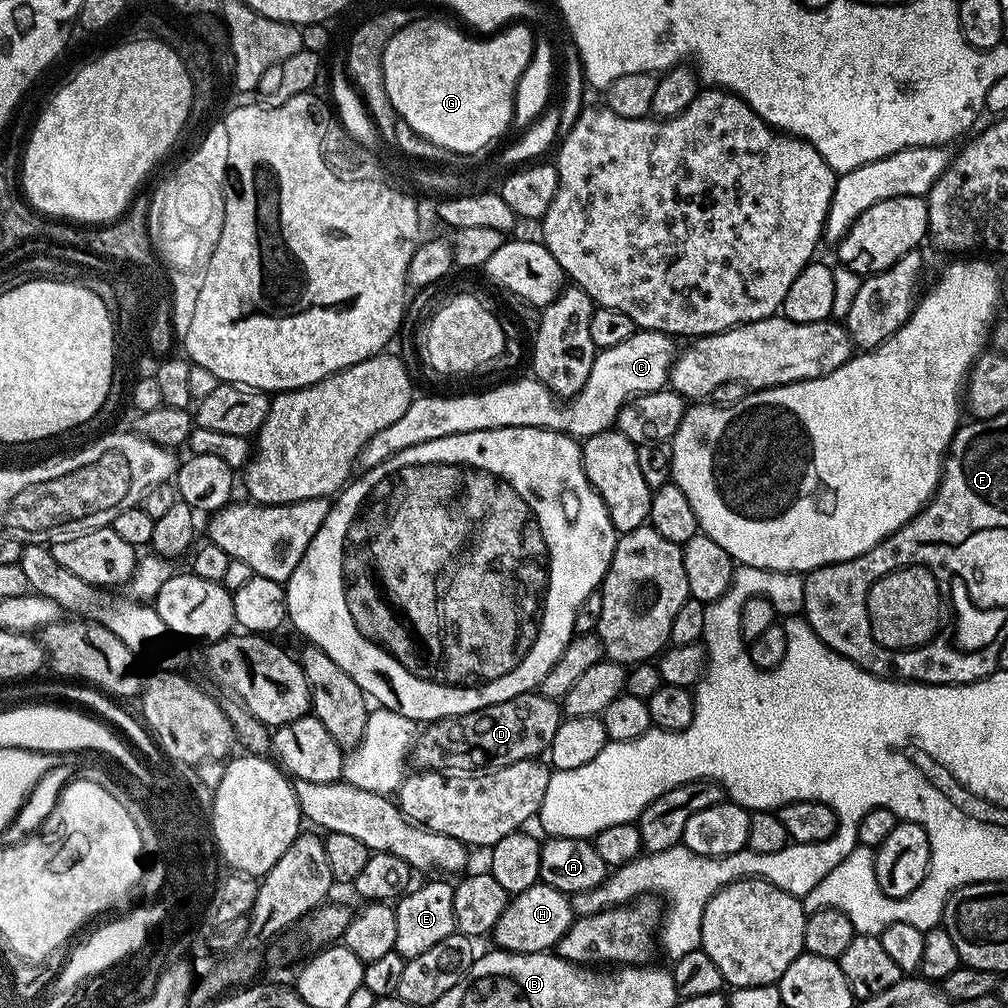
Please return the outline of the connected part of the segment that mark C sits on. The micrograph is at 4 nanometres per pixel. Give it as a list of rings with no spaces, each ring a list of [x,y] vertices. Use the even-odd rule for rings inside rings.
[[[637,330],[626,342],[610,346],[610,350],[597,351],[590,366],[590,378],[586,386],[568,399],[560,399],[541,380],[512,380],[485,392],[468,392],[465,396],[420,396],[410,402],[406,414],[398,422],[378,430],[366,446],[362,446],[358,461],[367,470],[386,462],[394,454],[434,438],[446,438],[450,434],[462,434],[491,428],[549,428],[552,432],[564,432],[573,438],[587,438],[599,432],[609,431],[615,425],[616,416],[624,403],[634,396],[657,392],[668,384],[668,372],[678,355],[678,347],[667,332]]]

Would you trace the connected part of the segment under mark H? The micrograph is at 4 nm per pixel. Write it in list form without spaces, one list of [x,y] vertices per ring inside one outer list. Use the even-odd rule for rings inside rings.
[[[537,882],[530,890],[517,892],[509,899],[490,936],[496,939],[495,947],[506,952],[547,952],[555,949],[556,943],[568,933],[573,919],[571,899],[549,884]]]

